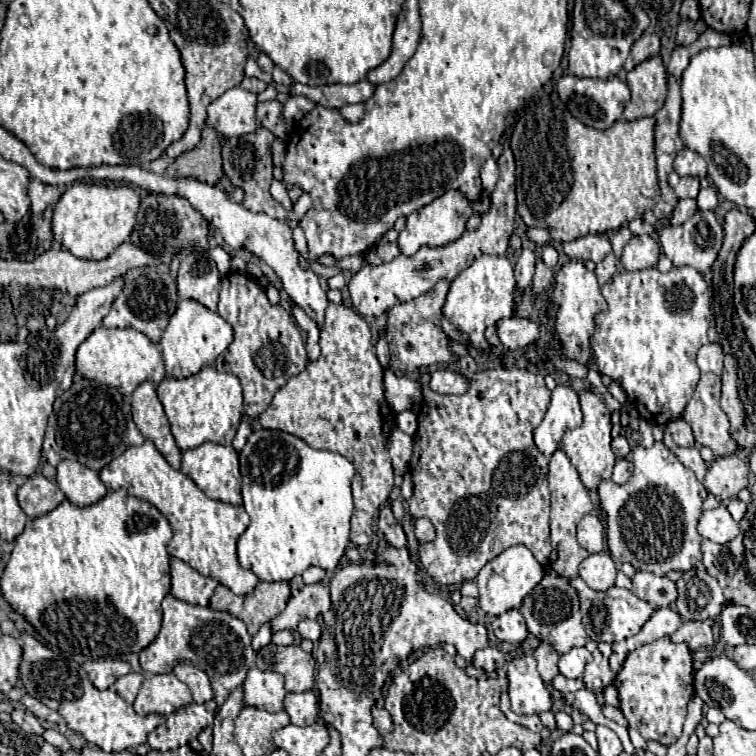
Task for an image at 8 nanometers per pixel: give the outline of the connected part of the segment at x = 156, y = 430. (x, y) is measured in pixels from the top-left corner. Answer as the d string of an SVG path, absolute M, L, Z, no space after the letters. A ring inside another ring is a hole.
M146 381L132 393L132 419L138 431L156 445L172 469L180 469L182 451L176 447L176 441L170 433L168 419L164 415L162 403L156 395L156 385Z

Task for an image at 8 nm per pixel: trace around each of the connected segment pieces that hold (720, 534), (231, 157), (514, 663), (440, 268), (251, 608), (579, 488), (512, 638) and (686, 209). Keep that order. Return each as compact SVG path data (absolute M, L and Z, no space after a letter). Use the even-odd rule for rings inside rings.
M718 505L716 509L702 513L702 517L698 521L698 533L704 539L724 545L724 543L732 541L740 533L740 529L738 529L738 523L728 513L728 509L724 505Z
M262 125L254 133L240 135L226 139L222 145L222 161L224 161L224 175L232 183L232 187L240 187L244 191L242 205L252 211L252 213L266 213L274 219L288 219L290 227L298 226L300 219L312 207L312 199L309 194L303 193L297 202L293 205L291 211L287 211L268 193L270 181L272 181L272 141L276 137Z
M532 655L516 657L508 663L510 709L516 715L532 715L550 711L552 697L540 679L536 659Z
M504 147L504 153L498 157L500 165L500 181L496 191L492 193L492 209L488 215L482 215L482 225L476 231L466 231L458 241L452 241L444 247L422 247L416 255L406 257L400 255L390 263L382 263L378 267L364 265L350 281L348 289L352 295L352 303L356 305L362 317L378 317L384 311L392 309L394 299L400 303L410 301L428 289L432 289L440 279L452 281L462 269L466 269L474 257L480 255L504 255L508 249L508 237L512 235L512 223L516 217L515 160L510 147Z
M259 582L252 595L234 595L228 587L218 585L210 607L218 611L228 611L230 615L242 619L248 627L250 635L256 635L260 625L272 621L280 615L291 597L290 587L287 582Z
M562 449L554 451L554 455L550 457L548 483L550 483L550 491L552 491L552 509L550 509L552 555L550 555L550 567L562 577L576 579L580 561L584 561L588 557L588 551L580 549L580 545L576 541L576 525L586 513L590 513L594 509L594 505L590 501L588 489L584 489L578 473L576 473L576 467L568 461L568 455Z
M510 609L492 621L492 631L498 637L498 641L508 641L508 643L522 643L528 637L524 617L520 615L518 609Z
M682 199L682 201L678 201L678 205L676 205L674 213L672 213L670 223L672 223L672 225L682 225L682 223L688 221L696 211L698 211L698 209L696 209L696 201L694 201L694 199Z

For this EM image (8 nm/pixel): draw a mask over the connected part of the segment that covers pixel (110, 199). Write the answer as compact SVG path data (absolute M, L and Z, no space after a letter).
M74 183L62 193L60 201L54 207L54 241L80 259L104 259L130 237L136 225L138 205L140 195L130 185L108 187L104 183Z

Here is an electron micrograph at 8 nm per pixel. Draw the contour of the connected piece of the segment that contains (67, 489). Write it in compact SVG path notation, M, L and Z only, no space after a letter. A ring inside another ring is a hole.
M60 461L56 471L56 483L72 505L94 505L106 495L106 487L98 473L78 461Z

